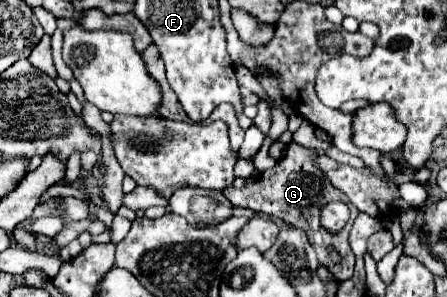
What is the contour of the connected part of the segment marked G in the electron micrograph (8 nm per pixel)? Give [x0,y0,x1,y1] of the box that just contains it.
[222,141,358,281]

